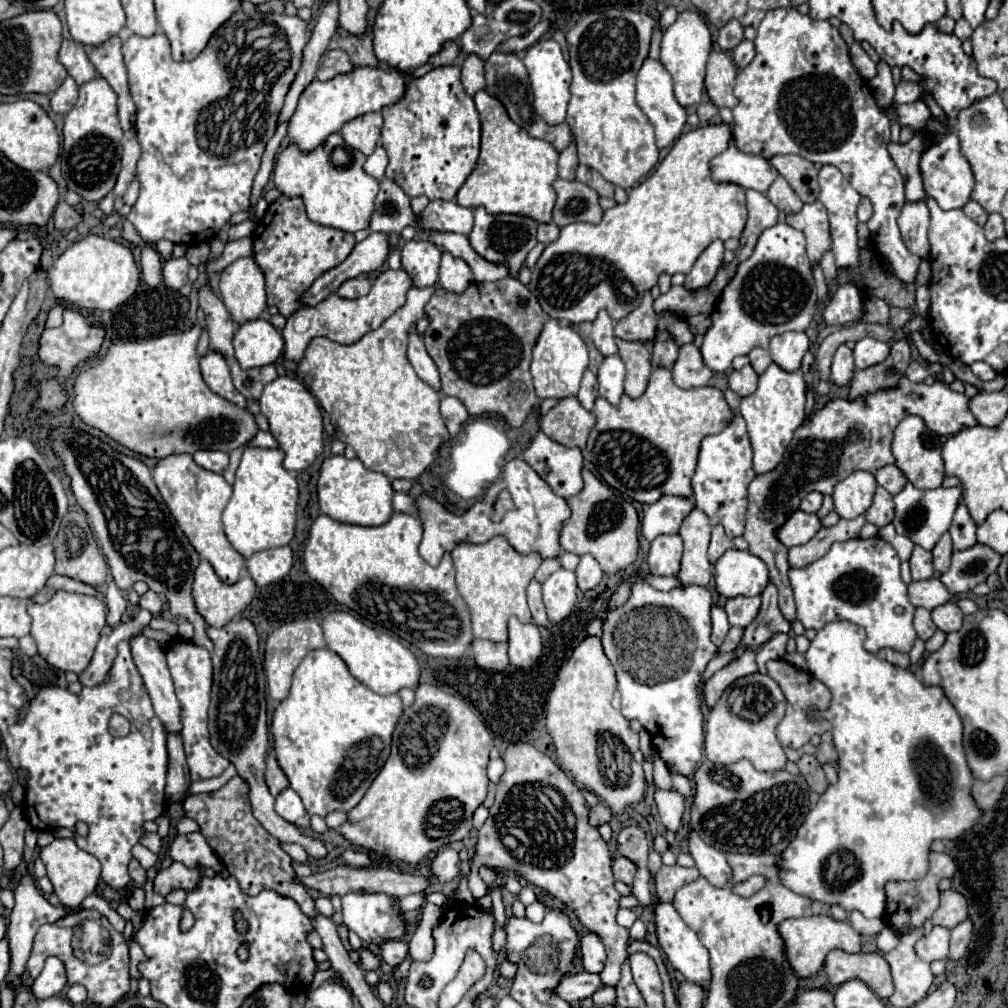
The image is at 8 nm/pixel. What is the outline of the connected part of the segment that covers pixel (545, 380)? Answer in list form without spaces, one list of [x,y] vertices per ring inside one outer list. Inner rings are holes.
[[[551,318],[543,326],[531,356],[531,376],[533,376],[533,384],[539,400],[567,398],[571,394],[577,394],[581,376],[587,370],[587,364],[589,364],[589,356],[587,356],[587,346],[583,338],[571,326],[563,326],[559,320]]]

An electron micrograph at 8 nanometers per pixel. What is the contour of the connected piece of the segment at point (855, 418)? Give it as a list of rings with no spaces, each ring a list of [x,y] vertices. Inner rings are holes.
[[[901,376],[895,388],[881,388],[877,392],[871,392],[867,396],[859,396],[855,400],[847,398],[833,398],[829,400],[823,408],[815,410],[797,430],[791,440],[791,444],[785,450],[785,458],[777,464],[775,470],[755,476],[755,480],[749,484],[749,506],[747,506],[747,520],[745,520],[745,532],[743,538],[749,542],[749,552],[759,556],[767,568],[769,568],[769,580],[775,582],[779,588],[779,610],[781,614],[793,622],[795,620],[795,604],[793,604],[793,592],[791,584],[787,578],[789,564],[787,564],[787,548],[777,540],[775,530],[799,508],[799,502],[813,490],[823,490],[823,496],[829,496],[833,492],[833,486],[847,478],[855,470],[865,470],[865,472],[875,472],[881,466],[893,464],[895,458],[891,456],[891,440],[893,440],[893,430],[905,416],[919,416],[923,418],[925,424],[937,424],[937,434],[939,436],[951,436],[959,432],[965,426],[975,426],[975,418],[967,408],[967,396],[961,392],[949,390],[943,382],[933,382],[931,386],[925,382],[911,382],[907,376]]]

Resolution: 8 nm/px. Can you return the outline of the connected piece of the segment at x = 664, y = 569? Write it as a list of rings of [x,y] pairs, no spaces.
[[[657,536],[651,542],[649,550],[649,570],[655,576],[675,576],[679,572],[679,562],[683,554],[683,540],[681,536]]]

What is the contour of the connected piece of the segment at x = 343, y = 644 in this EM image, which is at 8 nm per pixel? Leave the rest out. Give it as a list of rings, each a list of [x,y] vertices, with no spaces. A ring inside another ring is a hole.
[[[340,610],[327,613],[321,622],[327,648],[343,658],[349,672],[373,692],[387,696],[399,692],[403,686],[415,688],[419,684],[419,662],[403,641],[384,631],[373,628],[353,612]]]

